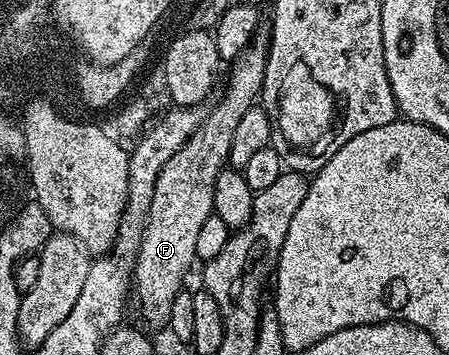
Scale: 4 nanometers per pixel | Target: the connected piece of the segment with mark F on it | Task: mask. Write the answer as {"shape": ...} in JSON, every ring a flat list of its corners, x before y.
{"shape":[[266,30,255,32,251,44,233,60,227,88,215,108,200,118,199,127,191,134,189,141,185,141,185,145,181,145,181,149,177,149,177,153,165,161,157,177,133,276,133,295,139,298,139,311,144,321,155,327,162,328,166,324,173,309,173,297,184,290,186,283,183,282,191,266,196,266,197,237,201,237,201,228,215,209,213,185,217,185,217,177,228,166,233,133,237,133,241,117,245,117,245,112,256,106,262,96,270,45,271,36]]}

